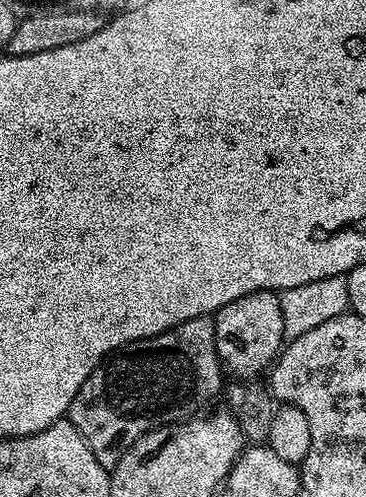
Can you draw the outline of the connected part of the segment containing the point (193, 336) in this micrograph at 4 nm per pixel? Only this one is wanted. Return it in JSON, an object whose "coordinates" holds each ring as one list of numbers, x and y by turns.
{"coordinates":[[213,316,188,319,188,323,160,335,128,343,100,362,84,379,84,387,76,391,68,419,96,455,96,463,112,471,132,443,148,431,181,423,209,410,222,393,222,377]]}

